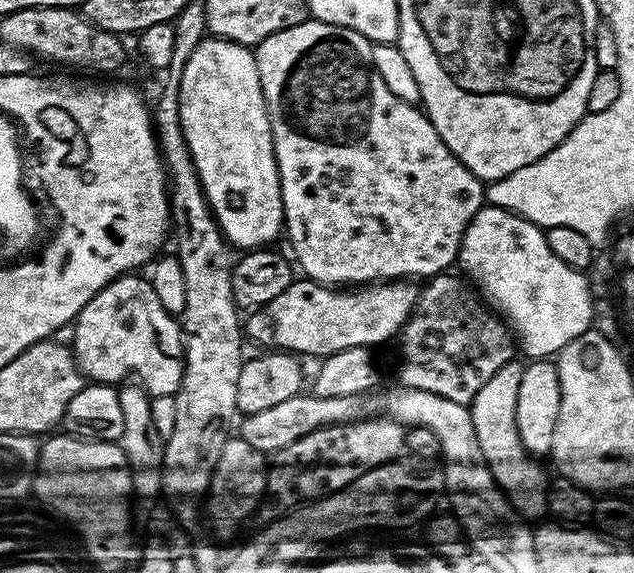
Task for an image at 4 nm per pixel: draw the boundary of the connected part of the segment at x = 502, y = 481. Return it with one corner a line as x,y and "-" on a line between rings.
518,360
505,363
477,391
477,395
470,403
473,431
477,431
477,443
481,447
481,455
493,475
495,484
499,486
504,497
511,502
512,509
520,518
539,517
548,512
547,487
549,477
543,474
543,469
538,465
536,458
527,452
521,443
517,431
517,391
521,388
521,375
523,365

